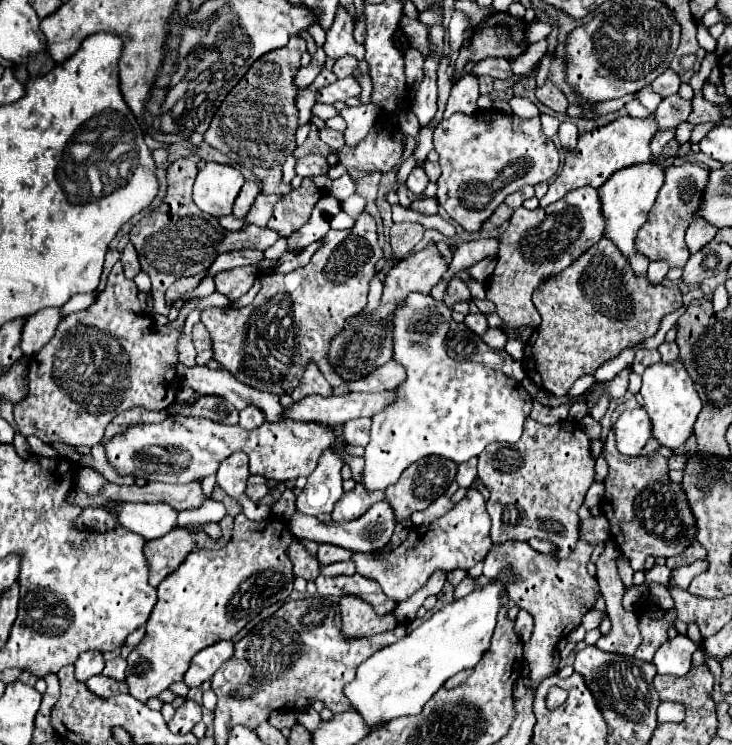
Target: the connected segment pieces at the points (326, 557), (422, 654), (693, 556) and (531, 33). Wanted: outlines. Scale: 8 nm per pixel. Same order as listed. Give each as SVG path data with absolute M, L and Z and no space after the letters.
M321 543L319 551L317 551L317 559L323 565L339 563L339 561L349 561L351 555L353 555L353 551L347 551L343 547L335 547L335 545L327 545L327 543Z
M501 571L491 583L475 587L469 595L443 605L407 637L363 661L357 669L357 677L345 687L345 695L355 711L371 725L401 715L417 715L449 677L473 669L491 643L497 613L503 607L503 595L513 581L519 581L519 575Z
M695 541L695 543L691 543L689 547L685 547L685 551L683 551L683 555L675 555L675 557L671 557L671 559L667 559L667 567L671 567L671 569L677 569L677 567L681 567L681 565L689 565L689 563L693 563L693 561L697 561L697 559L703 559L705 557L705 549Z
M533 21L527 24L525 35L530 44L545 39L552 31L553 26Z

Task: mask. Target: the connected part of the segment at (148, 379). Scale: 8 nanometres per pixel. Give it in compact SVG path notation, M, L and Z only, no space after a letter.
M117 261L117 263L113 265L113 269L111 269L111 275L109 275L109 279L107 279L105 289L103 289L103 291L99 293L99 297L97 297L97 301L95 301L89 309L85 309L85 311L71 313L71 315L63 317L61 323L59 323L59 327L57 327L57 331L55 331L55 335L53 335L53 339L51 339L39 353L35 353L35 355L31 357L31 361L29 361L29 395L27 395L23 401L19 401L19 403L13 405L15 423L17 423L17 429L19 429L21 435L25 435L25 437L37 435L37 437L39 437L41 441L45 441L45 443L63 441L63 443L73 443L73 445L77 445L77 447L93 447L93 445L97 445L97 443L101 441L101 435L105 433L105 427L111 423L111 419L117 417L121 411L131 409L131 407L143 407L143 409L147 409L147 411L161 411L161 409L167 409L167 407L175 401L177 389L181 387L181 383L179 383L179 379L177 379L177 375L175 375L175 371L173 371L173 367L175 367L175 363L177 363L177 349L175 349L175 343L177 343L177 339L179 339L179 335L181 335L181 329L179 329L179 331L173 331L173 333L169 333L169 335L155 333L155 331L153 331L153 321L151 321L151 317L145 315L145 313L139 309L139 305L135 305L135 303L139 303L139 301L137 301L137 285L135 285L131 279L125 279L125 277L123 277L123 267L121 267L121 263Z

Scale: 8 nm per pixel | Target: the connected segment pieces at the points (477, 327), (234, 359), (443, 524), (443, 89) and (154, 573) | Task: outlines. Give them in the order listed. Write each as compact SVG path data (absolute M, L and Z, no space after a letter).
M483 313L467 315L467 317L465 317L465 325L467 325L471 331L475 331L477 335L487 333L487 329L489 329L489 325L487 325L487 317L485 317Z
M367 211L359 215L359 219L351 229L341 229L341 231L331 229L321 241L323 241L321 247L315 251L315 255L305 267L297 267L291 273L273 271L273 273L259 275L261 291L257 293L255 301L261 301L257 303L257 307L267 317L255 317L255 301L243 309L235 309L229 313L223 313L223 309L217 309L217 307L207 307L201 311L201 321L211 331L211 337L213 337L213 351L215 351L213 359L223 363L225 369L231 371L239 381L255 389L271 391L277 395L291 393L303 375L305 363L313 359L317 361L319 369L323 371L331 387L339 387L343 383L343 379L339 379L339 373L335 371L335 367L331 367L327 359L327 347L331 345L331 339L335 335L343 333L345 317L361 311L367 305L369 283L377 275L375 263L383 259L383 249L377 237L377 223Z
M467 489L467 495L443 517L435 519L429 525L419 525L409 529L409 537L393 551L375 551L375 553L355 553L353 561L357 573L369 579L375 579L383 593L389 599L405 601L417 593L433 575L433 571L453 571L453 569L471 569L477 561L483 561L491 549L491 519L485 511L485 499L477 489Z
M447 55L443 57L443 63L441 63L441 69L439 69L439 109L437 109L437 115L433 117L433 121L441 121L443 119L443 111L445 111L445 105L447 105L447 97L449 97L449 91L451 91L451 79L447 75L447 65L449 65L449 59Z
M225 515L221 521L221 537L219 539L207 539L207 535L201 533L201 529L191 527L177 527L169 535L161 539L153 539L145 543L145 555L151 563L149 569L149 585L157 587L171 571L175 571L183 559L187 557L193 547L207 547L207 549L219 549L231 539L233 529L233 517Z

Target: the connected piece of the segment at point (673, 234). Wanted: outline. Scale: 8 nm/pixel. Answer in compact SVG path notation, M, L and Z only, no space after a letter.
M691 163L671 165L665 169L665 183L657 195L655 207L649 213L649 221L641 227L635 239L635 251L639 251L649 261L667 261L671 269L685 267L691 253L687 253L687 243L683 239L689 227L687 223L683 223L683 219L687 219L687 215L691 215L691 211L699 207L699 199L703 199L703 187L707 187L707 175L709 169Z

